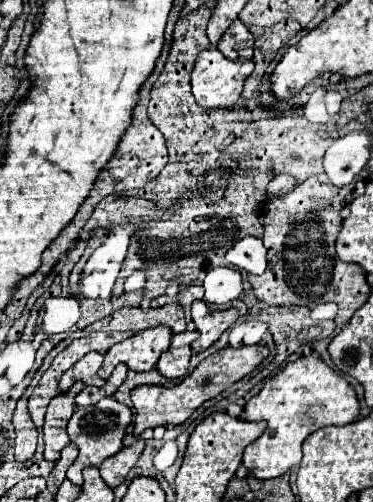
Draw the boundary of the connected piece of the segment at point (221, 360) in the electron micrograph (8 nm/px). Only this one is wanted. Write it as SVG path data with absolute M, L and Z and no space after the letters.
M262 344L256 346L240 346L232 348L226 346L214 354L210 354L206 360L202 360L194 372L190 372L180 384L174 384L170 388L166 386L138 386L130 392L130 400L134 404L134 436L140 436L146 428L166 426L166 424L182 424L186 422L192 412L206 400L218 396L226 388L230 388L234 382L256 370L262 360L268 358L268 348Z

